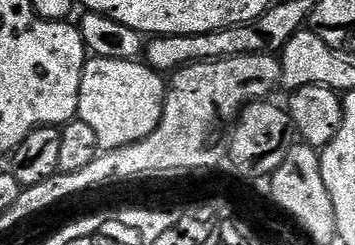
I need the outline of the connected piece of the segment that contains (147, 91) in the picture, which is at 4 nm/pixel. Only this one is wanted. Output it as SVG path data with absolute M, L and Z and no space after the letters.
M90 57L83 68L79 84L77 118L95 131L99 151L123 148L155 132L165 111L166 93L166 79L144 61L128 62Z

